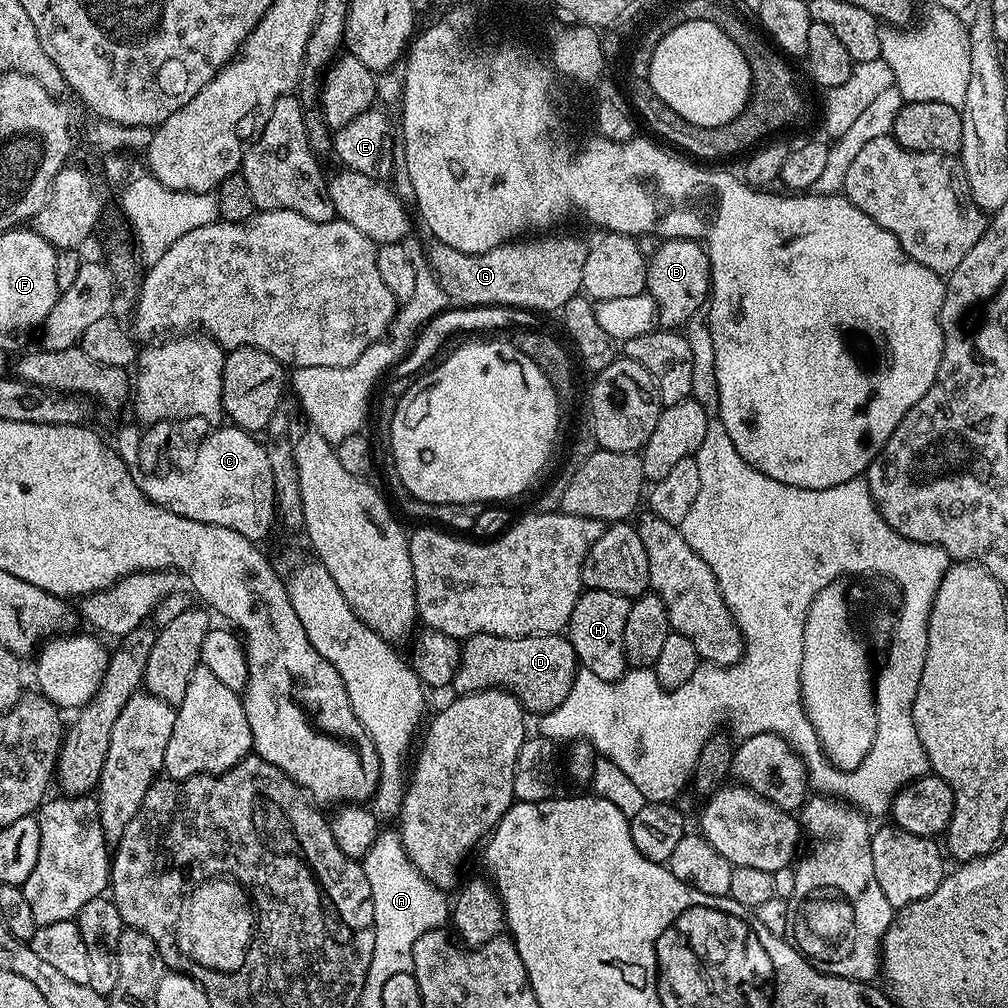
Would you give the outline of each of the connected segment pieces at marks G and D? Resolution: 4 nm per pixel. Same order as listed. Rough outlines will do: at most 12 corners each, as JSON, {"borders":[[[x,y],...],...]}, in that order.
{"borders":[[[544,234],[489,252],[429,239],[449,301],[537,313],[581,291],[589,245]],[[567,635],[467,637],[456,694],[503,688],[558,707],[578,671]]]}

